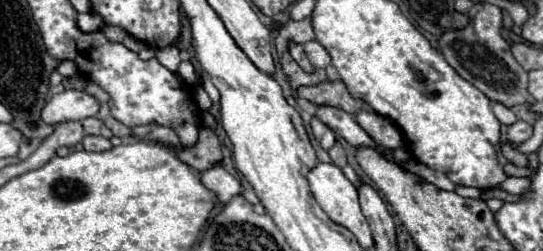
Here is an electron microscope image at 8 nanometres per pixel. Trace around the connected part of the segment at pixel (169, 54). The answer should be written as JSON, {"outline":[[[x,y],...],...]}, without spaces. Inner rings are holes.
{"outline":[[[167,46],[167,48],[159,48],[157,50],[157,60],[163,64],[163,66],[167,66],[169,70],[177,70],[177,66],[179,66],[179,62],[181,62],[181,56],[179,56],[179,50],[177,50],[177,46]]]}

